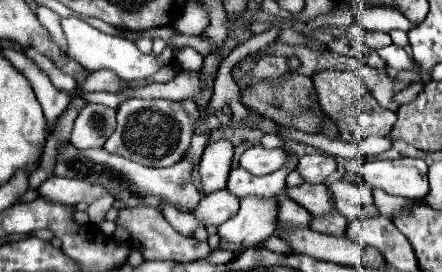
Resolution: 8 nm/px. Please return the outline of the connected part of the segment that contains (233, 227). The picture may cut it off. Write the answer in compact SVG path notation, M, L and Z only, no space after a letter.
M258 196L240 198L238 214L218 228L220 238L242 246L252 246L272 236L278 222L276 206L278 198L258 198Z

